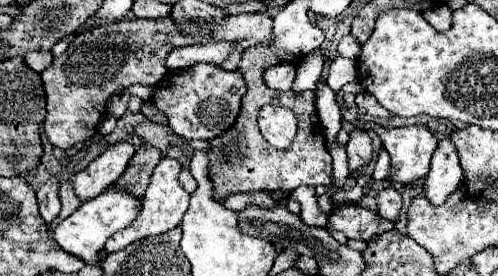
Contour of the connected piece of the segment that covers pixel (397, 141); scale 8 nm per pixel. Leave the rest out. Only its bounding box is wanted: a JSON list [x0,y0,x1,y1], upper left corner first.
[378,126,438,186]

